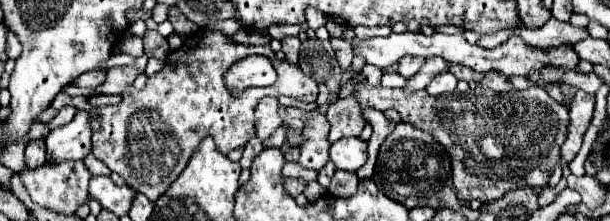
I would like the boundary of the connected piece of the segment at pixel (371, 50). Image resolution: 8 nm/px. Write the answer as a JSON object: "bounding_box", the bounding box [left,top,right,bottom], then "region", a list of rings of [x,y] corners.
{"bounding_box":[353,32,579,76],"region":[[[391,32],[391,36],[387,38],[355,38],[353,40],[353,50],[357,56],[363,56],[367,60],[367,64],[375,64],[379,68],[387,68],[393,66],[399,58],[403,56],[421,56],[421,58],[431,58],[431,56],[441,56],[449,62],[459,62],[465,64],[469,68],[473,68],[475,72],[501,72],[505,76],[509,74],[517,74],[517,76],[525,76],[531,70],[541,70],[543,66],[555,66],[555,68],[563,68],[563,70],[571,70],[579,64],[579,56],[577,52],[569,46],[557,46],[557,48],[529,48],[529,44],[525,44],[519,36],[509,38],[505,44],[499,44],[493,50],[483,50],[479,46],[473,46],[469,42],[465,42],[465,38],[461,34],[457,36],[449,36],[449,34],[433,34],[433,36],[423,36],[419,32],[403,32],[403,34],[395,34]]]}

